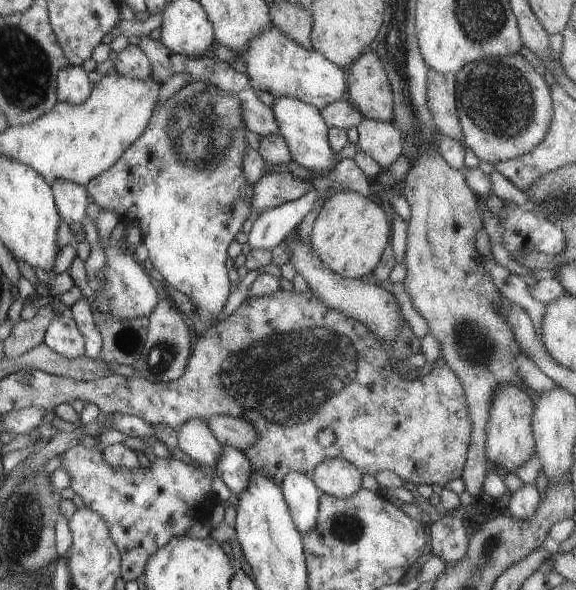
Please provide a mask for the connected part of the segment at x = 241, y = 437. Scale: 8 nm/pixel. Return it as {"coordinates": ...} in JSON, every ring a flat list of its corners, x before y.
{"coordinates":[[211,415,204,420,208,429,224,447,233,447,242,451,257,440,254,428,243,419]]}

